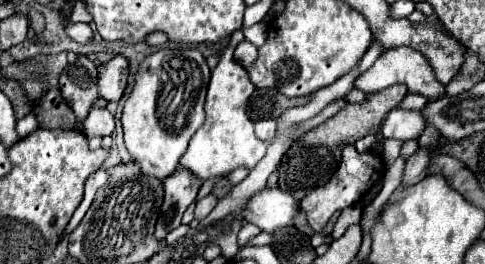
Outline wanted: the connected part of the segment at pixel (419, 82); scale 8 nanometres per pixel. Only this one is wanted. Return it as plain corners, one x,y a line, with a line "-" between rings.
397,46
397,48
389,48
385,50
369,70
365,70
363,74
357,76
355,80
355,88
359,88
361,92
365,94
373,94
373,92
379,92
379,90
385,90
393,84
407,84
409,92
415,92
415,94
423,94
425,98
429,100
435,100
435,98
441,98
445,96
445,86
443,84
437,84
437,78
433,74
433,68
429,66
429,62
425,60
425,56
421,56
419,52
415,52
413,48
403,48
403,46

